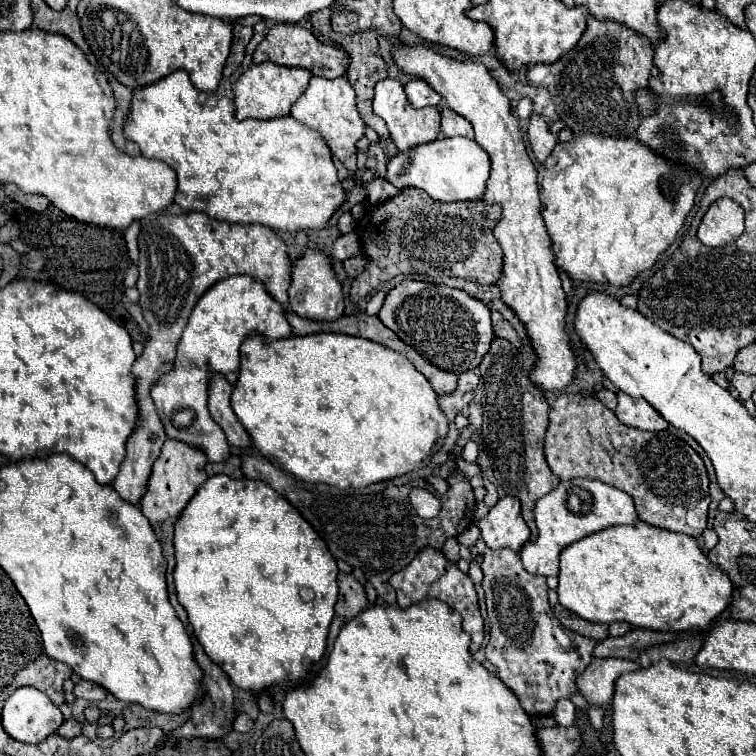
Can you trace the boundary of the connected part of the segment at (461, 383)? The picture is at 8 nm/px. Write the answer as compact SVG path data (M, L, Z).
M464 372L464 374L458 376L458 390L460 392L470 392L478 386L478 382L480 382L480 378L474 372Z

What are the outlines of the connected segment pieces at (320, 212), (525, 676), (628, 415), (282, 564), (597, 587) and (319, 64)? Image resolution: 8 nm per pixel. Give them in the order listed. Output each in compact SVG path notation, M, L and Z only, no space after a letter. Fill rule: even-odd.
M178 70L152 86L134 90L132 112L124 126L124 134L140 146L146 158L162 160L178 172L178 192L174 202L184 210L204 212L226 222L262 224L286 232L326 228L332 214L346 200L326 140L292 116L240 122L234 114L236 106L230 98L200 94L192 88L188 74Z
M486 550L482 572L482 588L486 594L490 622L486 658L496 666L498 678L514 690L522 708L530 716L552 714L560 698L570 698L578 692L576 678L590 664L598 640L586 636L570 638L576 634L566 630L568 644L560 642L562 632L558 632L552 608L548 604L546 578L526 572L514 550Z
M618 392L618 408L616 408L616 416L622 424L628 424L632 428L640 428L640 430L666 430L668 422L652 408L648 406L642 398L634 400L632 396Z
M224 474L210 476L202 486L198 486L192 502L188 502L176 522L174 548L176 594L178 602L188 612L194 636L212 662L228 674L232 684L256 698L260 712L272 712L274 698L268 690L274 684L306 680L314 662L318 662L326 652L328 628L338 600L336 560L324 546L324 540L286 498L262 482L250 478L234 480ZM300 588L314 590L316 596L310 604L300 600Z
M646 522L610 526L570 544L560 554L558 580L560 582L556 592L560 604L578 614L580 618L604 624L628 622L634 628L648 628L660 632L708 630L712 620L720 616L732 602L732 582L728 574L708 560L696 538L664 528L654 528Z
M276 24L274 28L270 28L270 32L264 36L264 40L254 50L256 64L266 62L266 60L272 60L274 64L282 64L282 66L306 68L314 76L322 76L322 78L330 78L330 80L344 76L348 70L348 64L350 64L350 56L342 48L322 44L312 32L308 32L296 24Z

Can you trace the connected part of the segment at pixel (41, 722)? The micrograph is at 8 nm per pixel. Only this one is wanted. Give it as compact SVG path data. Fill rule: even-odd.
M32 686L18 688L2 708L4 730L20 742L36 744L54 734L64 722L62 712L40 690Z

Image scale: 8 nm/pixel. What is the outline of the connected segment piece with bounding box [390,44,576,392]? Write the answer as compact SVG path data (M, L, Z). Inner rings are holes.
M400 44L392 48L390 54L404 74L426 80L442 98L448 100L454 112L470 120L476 132L476 142L490 154L492 172L482 200L486 204L500 204L502 208L502 218L494 228L494 236L504 252L504 270L496 282L500 288L500 300L518 316L532 342L536 362L528 376L530 382L540 392L566 388L576 374L576 358L570 348L570 336L564 330L568 304L558 270L552 262L554 254L550 238L546 234L544 220L540 218L536 168L526 152L520 124L518 118L512 116L508 96L480 62L460 62L428 46L410 44Z

